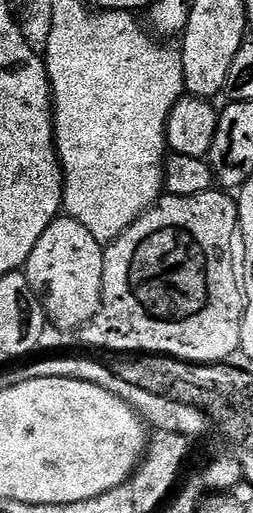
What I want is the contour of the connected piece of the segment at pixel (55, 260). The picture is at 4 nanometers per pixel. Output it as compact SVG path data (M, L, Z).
M61 215L42 231L42 239L34 243L30 259L22 272L28 276L34 295L44 304L44 316L60 329L79 330L88 324L100 309L100 292L104 274L105 246L82 223Z

